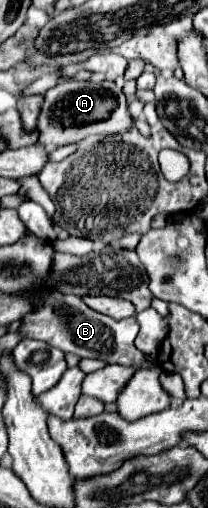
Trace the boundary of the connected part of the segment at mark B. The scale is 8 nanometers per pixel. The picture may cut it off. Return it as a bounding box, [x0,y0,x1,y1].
[18,293,158,369]

